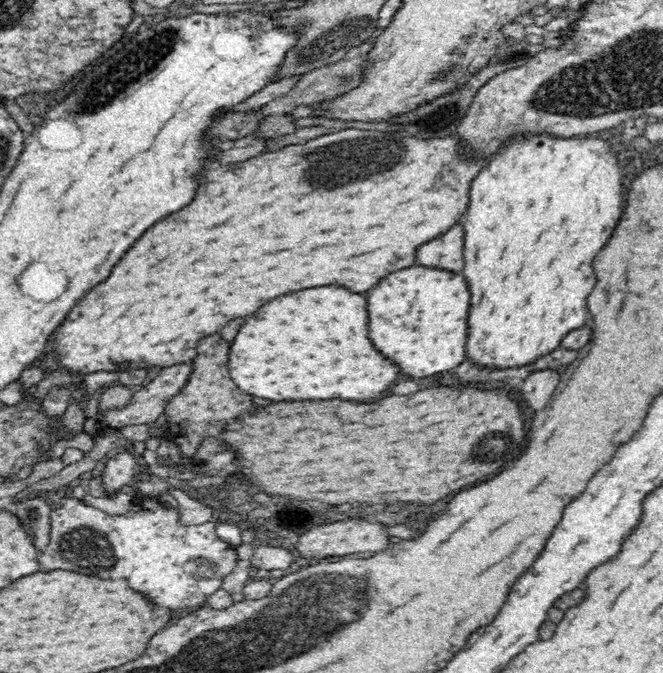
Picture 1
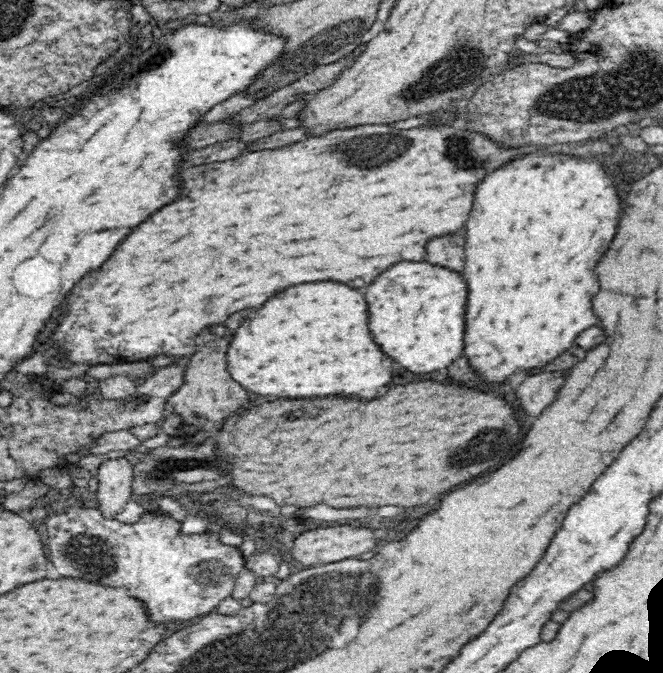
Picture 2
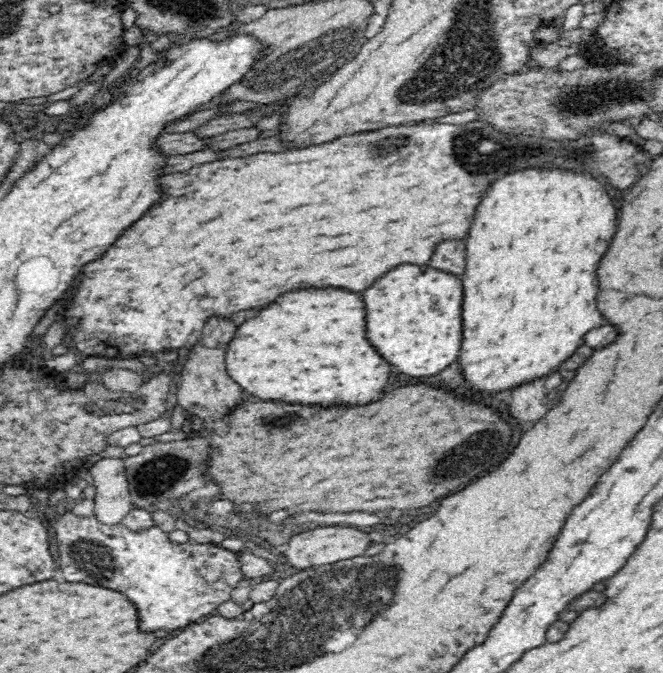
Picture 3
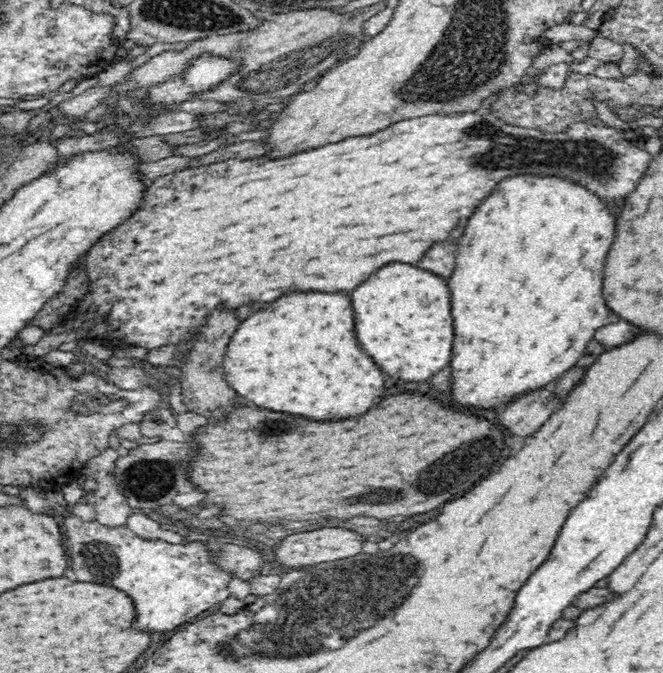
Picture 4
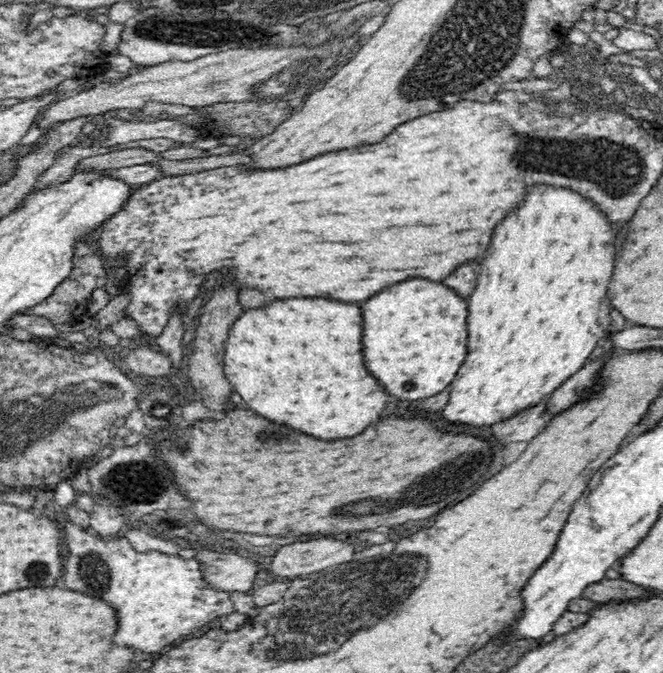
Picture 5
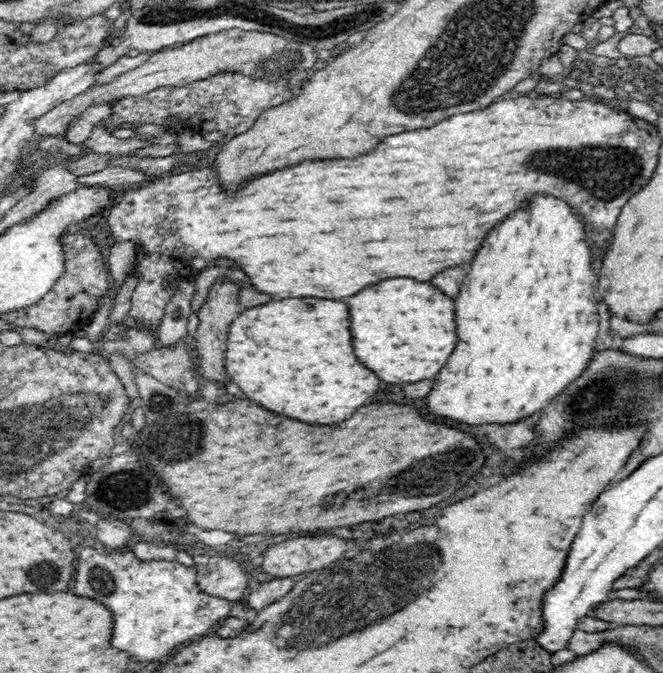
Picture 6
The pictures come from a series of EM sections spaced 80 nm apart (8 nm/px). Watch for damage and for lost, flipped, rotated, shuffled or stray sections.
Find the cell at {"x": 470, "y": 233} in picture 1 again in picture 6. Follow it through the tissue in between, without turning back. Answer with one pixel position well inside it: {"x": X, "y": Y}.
{"x": 526, "y": 316}

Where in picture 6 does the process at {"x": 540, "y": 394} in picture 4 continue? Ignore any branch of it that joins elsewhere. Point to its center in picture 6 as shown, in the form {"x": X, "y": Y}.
{"x": 512, "y": 436}

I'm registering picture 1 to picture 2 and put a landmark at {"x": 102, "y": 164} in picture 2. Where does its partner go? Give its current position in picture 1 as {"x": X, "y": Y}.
{"x": 103, "y": 163}

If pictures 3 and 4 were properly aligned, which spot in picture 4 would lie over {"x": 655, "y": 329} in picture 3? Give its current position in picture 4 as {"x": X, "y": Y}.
{"x": 658, "y": 327}

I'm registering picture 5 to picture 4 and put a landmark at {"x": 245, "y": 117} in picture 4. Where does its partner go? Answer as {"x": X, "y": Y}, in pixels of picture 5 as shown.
{"x": 252, "y": 123}

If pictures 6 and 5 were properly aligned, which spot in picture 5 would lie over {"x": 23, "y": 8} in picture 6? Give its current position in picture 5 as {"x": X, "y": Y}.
{"x": 6, "y": 14}

